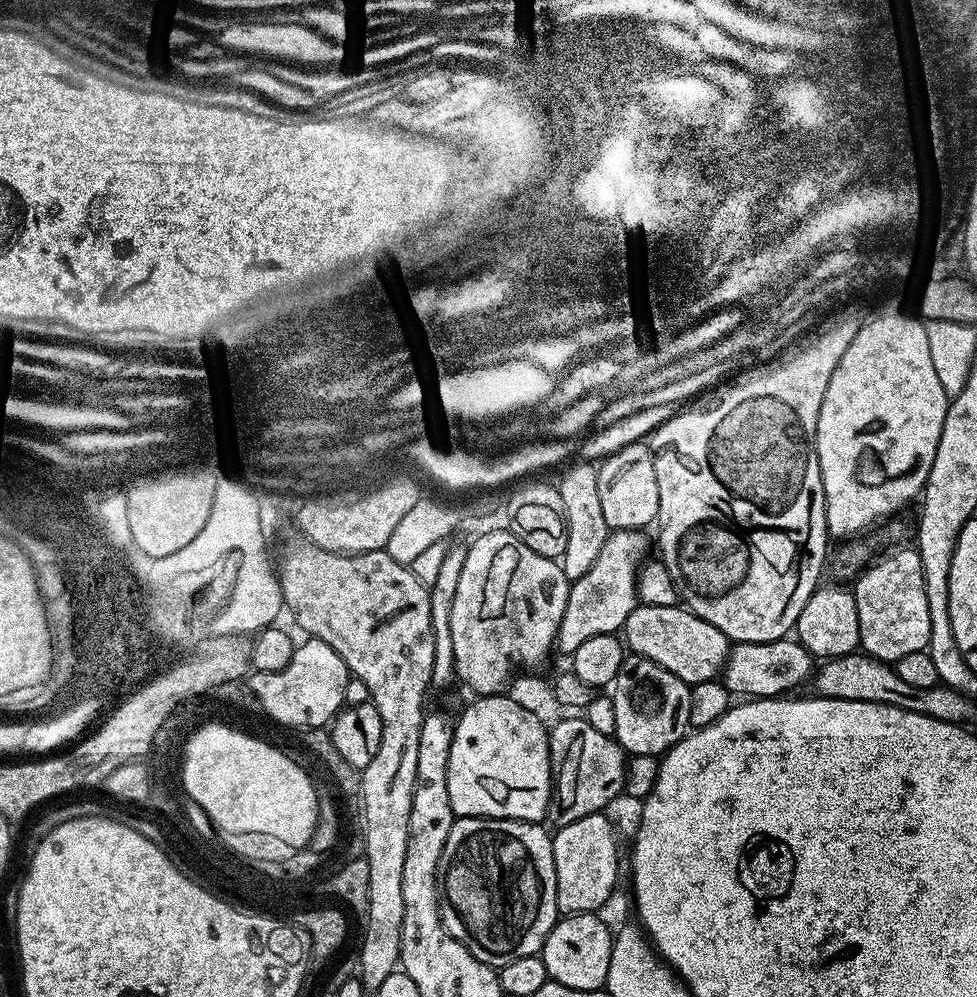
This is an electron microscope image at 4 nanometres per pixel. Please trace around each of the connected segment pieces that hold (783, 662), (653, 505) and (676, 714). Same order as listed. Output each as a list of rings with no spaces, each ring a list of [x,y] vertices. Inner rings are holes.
[[[792,638],[762,642],[761,644],[731,645],[728,658],[724,662],[722,683],[732,694],[740,698],[780,698],[791,688],[807,681],[814,671],[814,658]]]
[[[639,442],[626,445],[625,448],[618,449],[611,456],[607,456],[602,460],[602,463],[596,470],[596,481],[598,482],[598,502],[602,502],[602,515],[606,517],[606,526],[609,530],[620,529],[622,531],[630,531],[632,529],[644,530],[647,529],[647,524],[650,525],[655,521],[658,514],[658,474],[654,474],[654,458],[652,457],[651,447],[647,443]]]
[[[635,654],[625,655],[610,685],[616,743],[632,756],[663,757],[690,731],[691,692],[689,684],[658,666],[658,662],[643,660]]]

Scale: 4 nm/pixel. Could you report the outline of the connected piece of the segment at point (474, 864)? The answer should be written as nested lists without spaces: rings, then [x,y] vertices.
[[[453,819],[440,859],[438,891],[444,929],[478,962],[498,970],[514,958],[537,955],[558,919],[549,829],[531,820]]]

